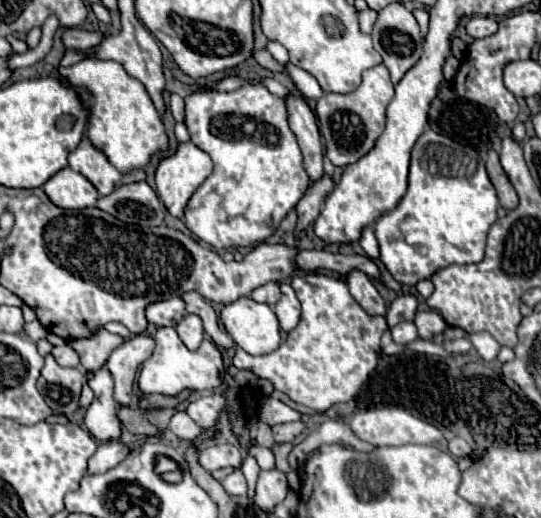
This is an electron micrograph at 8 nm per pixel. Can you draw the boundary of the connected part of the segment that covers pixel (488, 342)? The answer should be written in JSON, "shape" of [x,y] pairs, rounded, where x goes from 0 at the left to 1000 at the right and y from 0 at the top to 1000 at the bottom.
{"shape":[[[885,641],[885,645],[871,645],[871,664],[882,672],[882,680],[885,680],[885,687],[893,691],[893,695],[915,695],[919,691],[919,683],[922,683],[922,664],[919,664],[919,656],[908,649],[908,645],[900,645],[900,641]]]}

